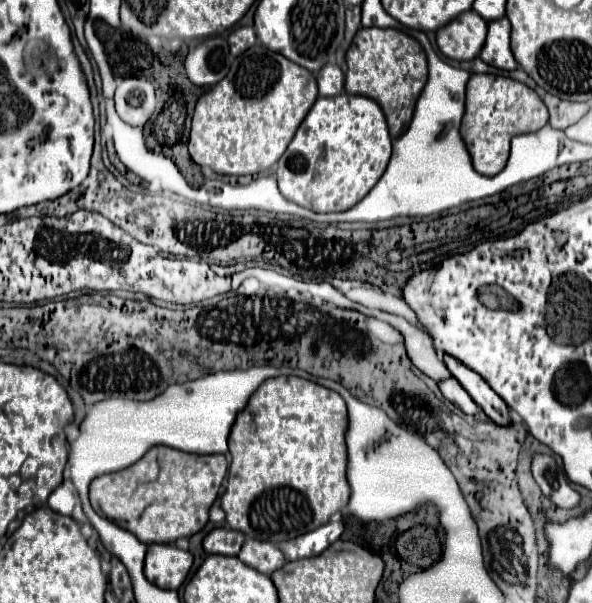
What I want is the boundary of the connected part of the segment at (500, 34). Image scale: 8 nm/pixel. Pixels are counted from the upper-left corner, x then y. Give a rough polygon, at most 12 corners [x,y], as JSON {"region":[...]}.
{"region":[[509,20],[489,22],[481,60],[515,70],[509,48]]}

